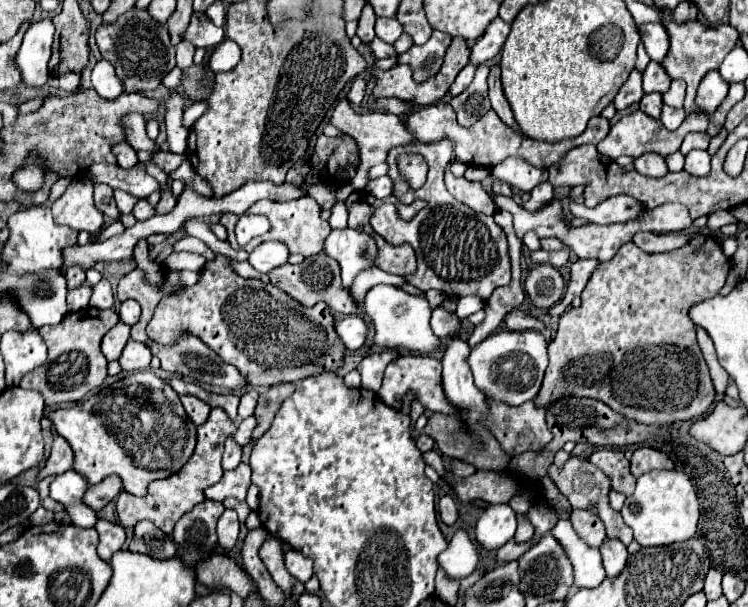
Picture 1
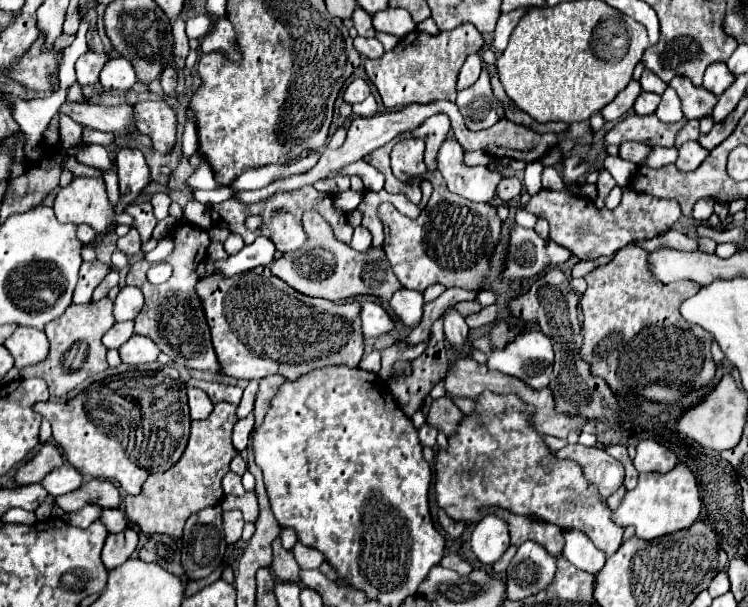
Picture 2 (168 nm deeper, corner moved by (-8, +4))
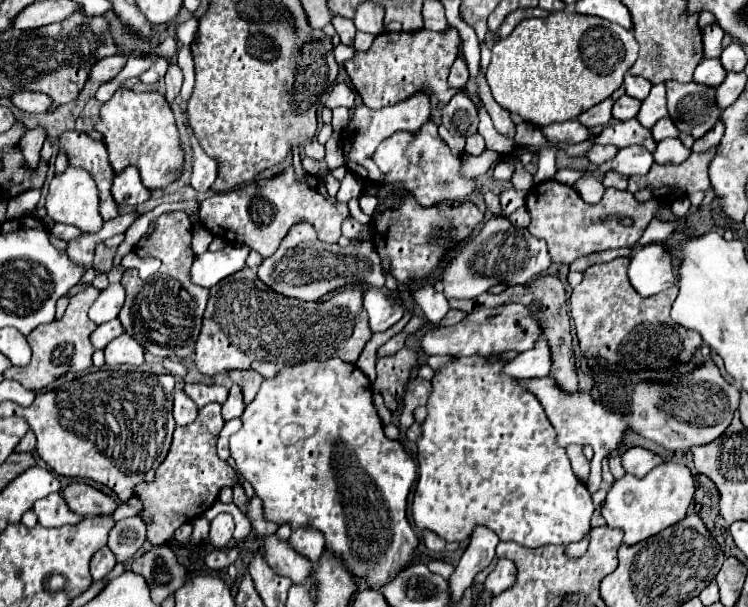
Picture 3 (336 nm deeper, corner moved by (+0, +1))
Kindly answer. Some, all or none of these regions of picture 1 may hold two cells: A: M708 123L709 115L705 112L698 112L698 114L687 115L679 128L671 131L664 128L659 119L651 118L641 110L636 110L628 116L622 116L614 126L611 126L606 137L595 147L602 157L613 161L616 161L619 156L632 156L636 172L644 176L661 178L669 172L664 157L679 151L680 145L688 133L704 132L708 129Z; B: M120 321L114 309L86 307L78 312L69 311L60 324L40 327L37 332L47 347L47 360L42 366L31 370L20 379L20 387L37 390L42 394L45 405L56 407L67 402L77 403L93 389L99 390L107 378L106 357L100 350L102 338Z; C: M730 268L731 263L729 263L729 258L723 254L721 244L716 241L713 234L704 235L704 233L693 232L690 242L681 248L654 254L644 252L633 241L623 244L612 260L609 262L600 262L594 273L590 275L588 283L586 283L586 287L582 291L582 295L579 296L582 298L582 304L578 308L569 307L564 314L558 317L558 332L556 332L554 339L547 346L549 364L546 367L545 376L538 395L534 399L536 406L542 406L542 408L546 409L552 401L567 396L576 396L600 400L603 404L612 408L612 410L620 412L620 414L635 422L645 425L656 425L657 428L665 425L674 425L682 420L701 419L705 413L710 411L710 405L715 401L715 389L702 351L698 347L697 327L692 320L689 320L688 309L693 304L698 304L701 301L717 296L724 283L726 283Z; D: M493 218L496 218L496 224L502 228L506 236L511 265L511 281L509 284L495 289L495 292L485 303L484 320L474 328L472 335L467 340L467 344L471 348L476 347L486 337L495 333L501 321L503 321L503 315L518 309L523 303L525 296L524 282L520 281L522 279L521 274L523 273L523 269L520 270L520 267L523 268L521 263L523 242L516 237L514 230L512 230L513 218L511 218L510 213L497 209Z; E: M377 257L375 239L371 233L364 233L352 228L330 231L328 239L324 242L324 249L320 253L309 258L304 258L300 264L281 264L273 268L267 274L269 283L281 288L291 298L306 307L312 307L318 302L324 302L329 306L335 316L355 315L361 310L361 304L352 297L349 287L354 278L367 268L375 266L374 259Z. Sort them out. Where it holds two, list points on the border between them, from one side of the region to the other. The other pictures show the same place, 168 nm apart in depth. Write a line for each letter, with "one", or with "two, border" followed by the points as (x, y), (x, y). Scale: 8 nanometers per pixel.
A: two, border (663, 157), (654, 152), (644, 152), (634, 158)
B: one
C: one
D: one
E: two, border (322, 251), (337, 262), (340, 267), (341, 282), (348, 287)

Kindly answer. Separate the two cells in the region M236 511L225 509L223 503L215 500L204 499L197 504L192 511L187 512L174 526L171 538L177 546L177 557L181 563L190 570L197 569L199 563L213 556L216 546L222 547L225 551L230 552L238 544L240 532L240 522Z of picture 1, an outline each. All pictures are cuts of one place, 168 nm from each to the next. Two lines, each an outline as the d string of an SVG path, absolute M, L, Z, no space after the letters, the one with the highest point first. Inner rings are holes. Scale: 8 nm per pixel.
M204 499L187 512L174 526L171 538L177 546L177 557L190 570L213 556L218 546L217 522L225 512L223 503Z
M225 509L222 516L217 522L218 544L225 551L230 552L236 548L238 544L238 536L240 532L240 522L236 511L233 509Z

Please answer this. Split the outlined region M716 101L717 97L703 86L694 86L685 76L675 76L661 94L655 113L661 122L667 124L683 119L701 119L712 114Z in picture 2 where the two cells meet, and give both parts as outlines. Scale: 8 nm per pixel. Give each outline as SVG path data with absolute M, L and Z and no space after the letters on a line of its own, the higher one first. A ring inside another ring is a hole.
M675 76L668 86L679 96L685 119L701 119L712 114L717 97L703 86L694 86L685 76Z
M670 86L666 87L666 90L661 94L661 102L660 105L657 105L655 113L661 122L667 124L681 122L685 119L680 98L676 95L676 91L670 88Z

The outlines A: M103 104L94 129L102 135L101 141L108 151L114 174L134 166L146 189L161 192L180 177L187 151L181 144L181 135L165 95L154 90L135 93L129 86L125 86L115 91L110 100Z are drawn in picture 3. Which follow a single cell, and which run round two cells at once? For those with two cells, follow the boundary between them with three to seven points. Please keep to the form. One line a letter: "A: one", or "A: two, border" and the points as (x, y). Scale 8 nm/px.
A: one

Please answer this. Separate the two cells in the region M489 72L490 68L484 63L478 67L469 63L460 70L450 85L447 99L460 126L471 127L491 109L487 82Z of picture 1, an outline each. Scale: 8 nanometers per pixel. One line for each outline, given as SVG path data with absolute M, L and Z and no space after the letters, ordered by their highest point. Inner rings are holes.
M473 63L466 64L462 70L455 76L453 84L450 85L448 96L456 97L464 92L466 88L472 83L475 76L477 66Z
M482 63L477 67L472 83L459 96L448 96L449 104L456 113L460 126L471 127L491 109L488 98L490 68Z

